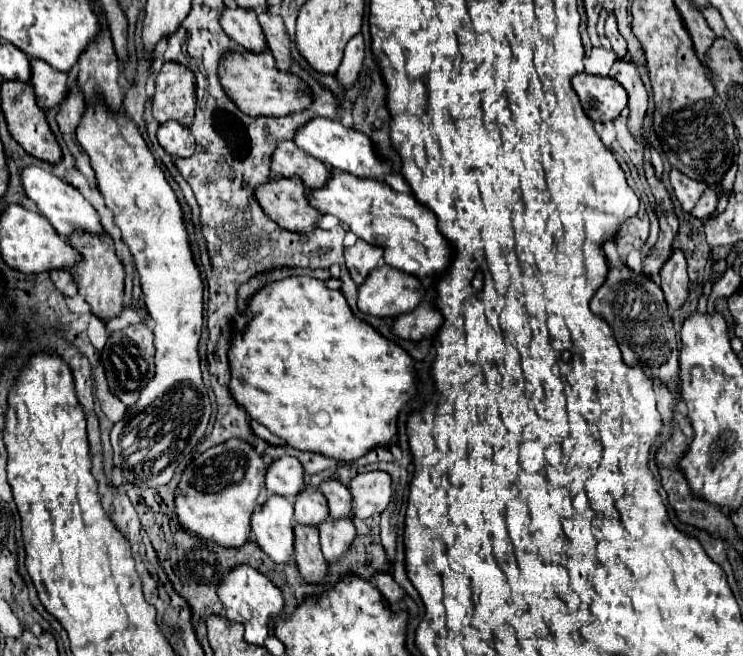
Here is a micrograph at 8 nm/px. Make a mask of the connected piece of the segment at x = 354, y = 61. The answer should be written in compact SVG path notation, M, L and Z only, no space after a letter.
M356 35L346 45L344 59L336 71L336 79L344 89L350 89L354 85L358 71L362 67L362 61L364 61L364 39L362 39L362 35Z

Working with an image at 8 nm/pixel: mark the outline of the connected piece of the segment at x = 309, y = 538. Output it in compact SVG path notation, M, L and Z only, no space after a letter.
M294 525L294 535L296 535L296 551L294 551L294 561L308 583L318 583L326 577L328 563L320 551L320 537L316 527L308 525Z

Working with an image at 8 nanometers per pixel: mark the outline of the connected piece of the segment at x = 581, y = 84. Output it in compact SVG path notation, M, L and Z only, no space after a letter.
M578 73L572 77L572 87L592 121L616 119L628 103L628 95L612 77L596 77Z

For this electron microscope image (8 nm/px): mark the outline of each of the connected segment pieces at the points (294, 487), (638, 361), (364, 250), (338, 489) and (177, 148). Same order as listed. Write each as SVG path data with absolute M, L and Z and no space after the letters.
M280 457L268 465L266 489L286 499L296 497L304 487L304 471L296 457Z
M610 267L606 283L596 291L590 301L590 309L602 315L614 329L616 341L622 349L622 357L628 365L642 367L648 375L678 383L678 343L676 333L668 321L668 305L664 301L662 289L648 277L636 277L628 267L622 271Z
M358 239L352 247L344 249L344 259L346 259L346 269L352 277L352 281L360 287L366 279L366 275L384 263L380 247L370 247L362 239Z
M328 479L320 485L326 501L328 501L328 511L332 519L340 517L350 517L350 491L338 481L338 479Z
M168 121L158 129L160 147L172 157L190 157L194 155L194 135L190 129L182 127L176 121Z

